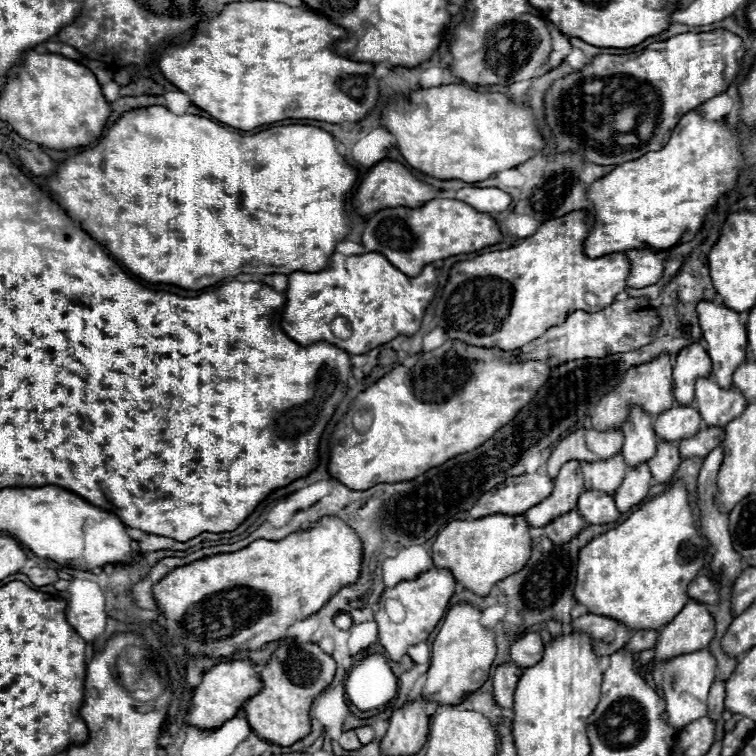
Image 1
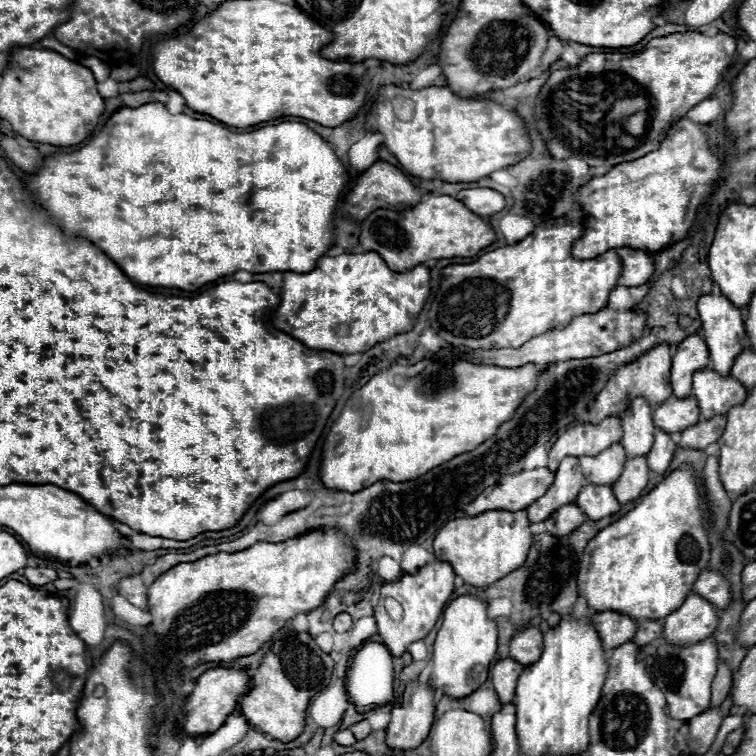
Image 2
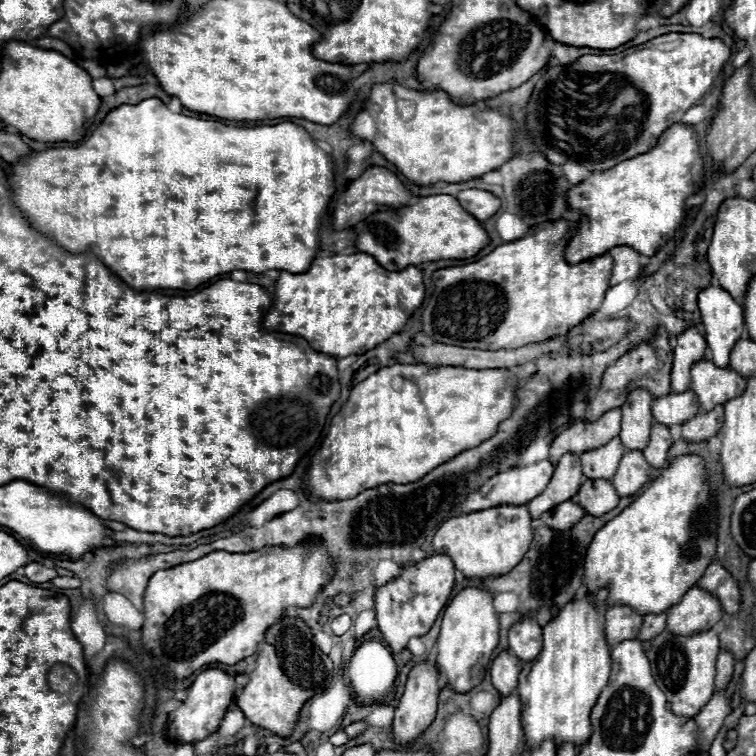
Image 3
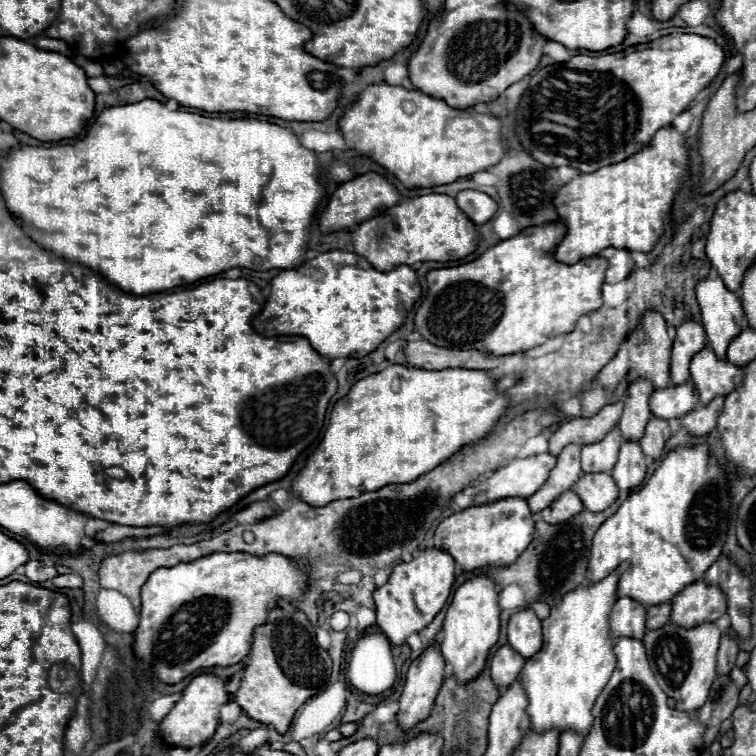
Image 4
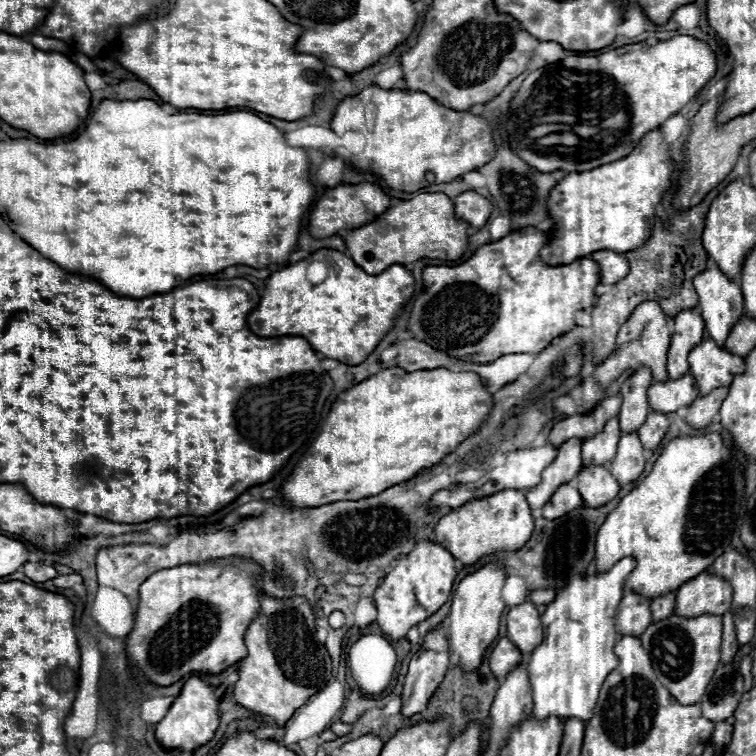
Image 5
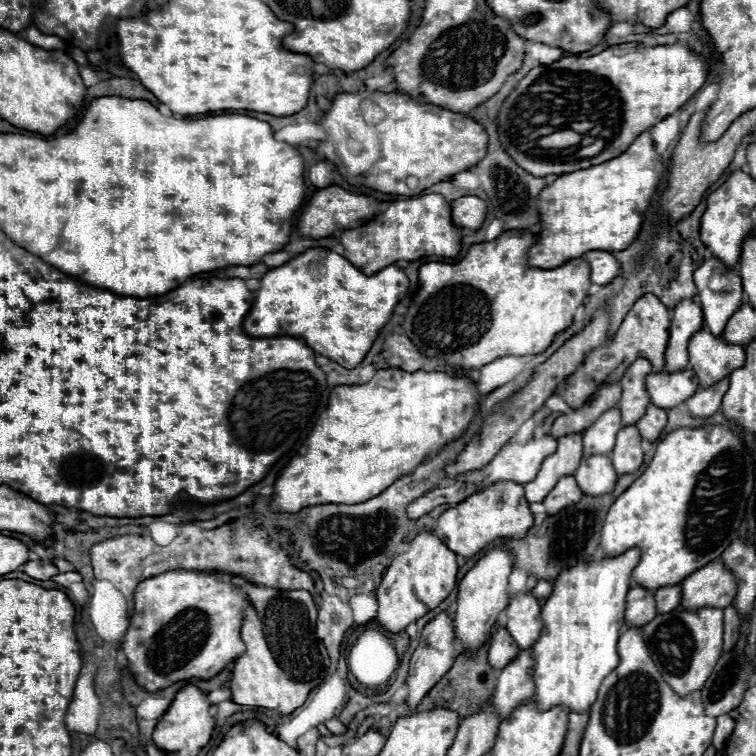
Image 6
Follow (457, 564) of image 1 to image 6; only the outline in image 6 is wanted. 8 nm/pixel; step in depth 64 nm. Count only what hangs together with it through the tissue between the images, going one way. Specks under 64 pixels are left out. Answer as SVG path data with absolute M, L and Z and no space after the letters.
M496 482L490 488L486 488L484 492L472 494L458 506L446 510L438 518L436 536L440 538L440 530L442 530L444 544L456 556L472 558L498 538L514 538L514 540L524 538L528 534L528 530L532 528L532 524L534 524L534 516L530 512L530 504L524 498L524 488L520 484L512 484L512 482Z

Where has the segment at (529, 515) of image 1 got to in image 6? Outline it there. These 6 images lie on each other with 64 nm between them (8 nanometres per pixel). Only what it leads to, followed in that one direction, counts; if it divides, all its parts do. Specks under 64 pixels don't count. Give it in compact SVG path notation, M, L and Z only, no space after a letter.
M570 434L558 440L558 450L548 456L534 482L526 484L526 500L530 504L542 502L544 496L558 484L560 478L572 476L582 460L582 434Z

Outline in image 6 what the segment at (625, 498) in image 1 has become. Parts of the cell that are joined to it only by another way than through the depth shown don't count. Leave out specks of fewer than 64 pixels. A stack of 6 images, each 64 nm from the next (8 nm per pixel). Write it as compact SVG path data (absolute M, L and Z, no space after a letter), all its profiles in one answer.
M634 426L622 428L618 432L616 446L612 452L612 464L614 464L614 470L618 476L634 474L640 470L642 458L644 458L640 442L642 442L642 438Z

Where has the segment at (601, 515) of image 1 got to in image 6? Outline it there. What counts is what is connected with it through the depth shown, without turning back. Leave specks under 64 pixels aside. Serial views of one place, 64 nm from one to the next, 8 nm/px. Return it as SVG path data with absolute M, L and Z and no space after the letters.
M590 456L582 458L578 470L574 472L574 478L586 496L606 496L614 492L618 476L612 468L610 458Z

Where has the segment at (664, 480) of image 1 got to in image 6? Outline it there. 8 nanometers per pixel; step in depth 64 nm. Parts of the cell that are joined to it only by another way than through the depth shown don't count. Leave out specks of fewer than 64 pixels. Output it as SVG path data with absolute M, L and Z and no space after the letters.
M650 404L648 410L646 410L646 414L644 414L644 416L640 418L640 422L636 424L636 428L638 428L638 432L640 432L640 436L642 436L644 440L656 442L658 436L662 434L662 430L666 428L666 422L668 422L666 410L656 408L656 406Z

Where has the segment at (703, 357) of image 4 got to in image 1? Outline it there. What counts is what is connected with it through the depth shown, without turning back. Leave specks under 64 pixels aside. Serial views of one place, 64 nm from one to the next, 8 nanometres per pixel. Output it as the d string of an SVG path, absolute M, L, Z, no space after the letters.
M706 376L696 380L694 406L704 426L726 426L746 410L746 400L736 388L724 390L712 376Z

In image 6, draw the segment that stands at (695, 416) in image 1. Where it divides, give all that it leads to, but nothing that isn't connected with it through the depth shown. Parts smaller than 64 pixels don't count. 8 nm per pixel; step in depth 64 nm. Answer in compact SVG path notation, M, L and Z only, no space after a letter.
M686 368L682 372L670 374L670 372L652 372L646 380L648 386L648 394L650 394L650 402L658 408L670 410L676 408L678 404L682 404L684 400L688 400L694 390L698 390L698 380L696 374L692 372L692 368Z

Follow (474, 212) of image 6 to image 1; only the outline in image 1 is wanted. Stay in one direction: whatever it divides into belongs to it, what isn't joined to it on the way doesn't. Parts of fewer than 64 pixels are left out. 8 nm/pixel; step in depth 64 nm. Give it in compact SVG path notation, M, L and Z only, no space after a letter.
M462 188L456 192L456 200L466 202L478 212L498 214L510 206L512 196L500 188Z

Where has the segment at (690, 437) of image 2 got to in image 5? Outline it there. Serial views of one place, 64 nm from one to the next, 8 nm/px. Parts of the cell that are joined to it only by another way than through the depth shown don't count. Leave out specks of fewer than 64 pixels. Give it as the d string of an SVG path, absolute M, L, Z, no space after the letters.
M716 388L712 390L708 396L704 398L696 398L690 406L688 406L688 414L686 414L686 422L692 426L692 428L706 428L714 416L718 414L724 398L726 398L728 390L726 388Z

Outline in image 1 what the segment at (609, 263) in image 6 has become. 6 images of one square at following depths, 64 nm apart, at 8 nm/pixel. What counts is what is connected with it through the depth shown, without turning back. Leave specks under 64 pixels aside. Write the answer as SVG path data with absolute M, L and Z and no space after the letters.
M626 250L630 258L630 288L646 288L658 284L664 274L664 258L668 256L666 250Z

